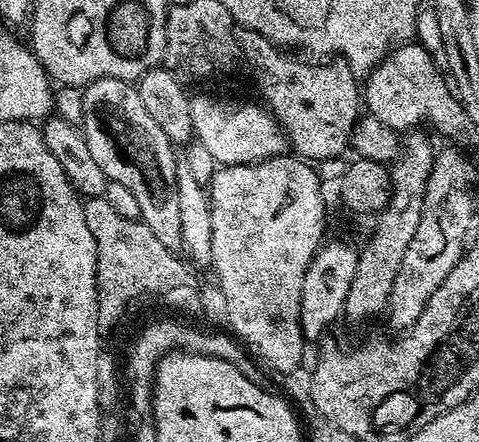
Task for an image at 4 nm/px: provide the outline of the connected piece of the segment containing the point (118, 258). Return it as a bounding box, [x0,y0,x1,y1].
[84,196,204,331]

